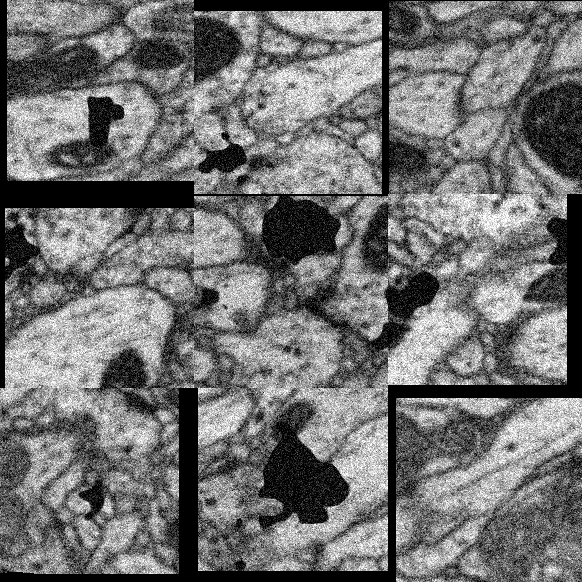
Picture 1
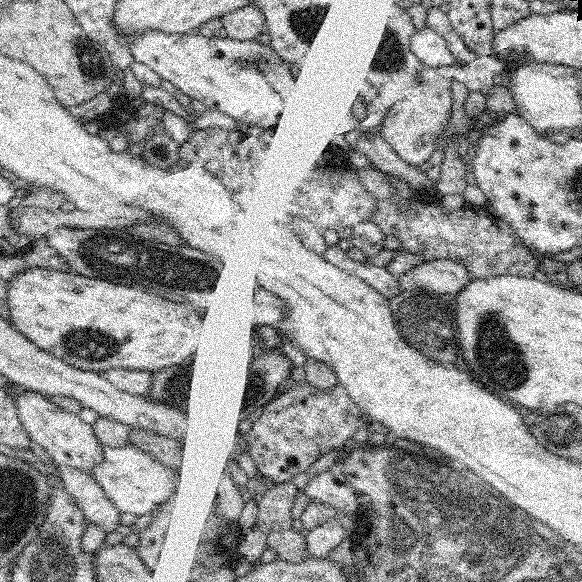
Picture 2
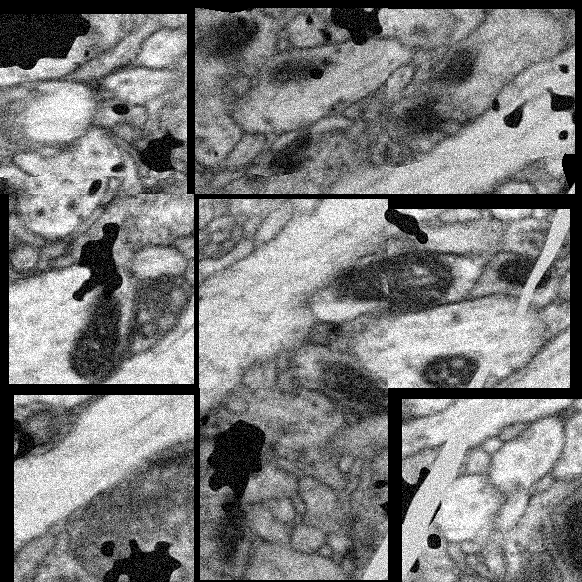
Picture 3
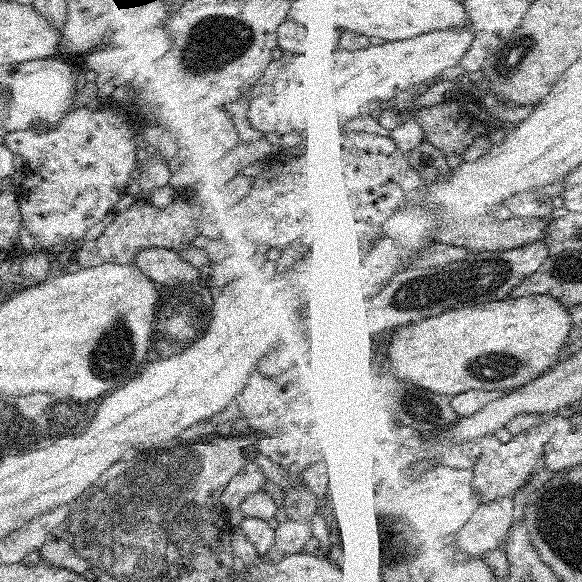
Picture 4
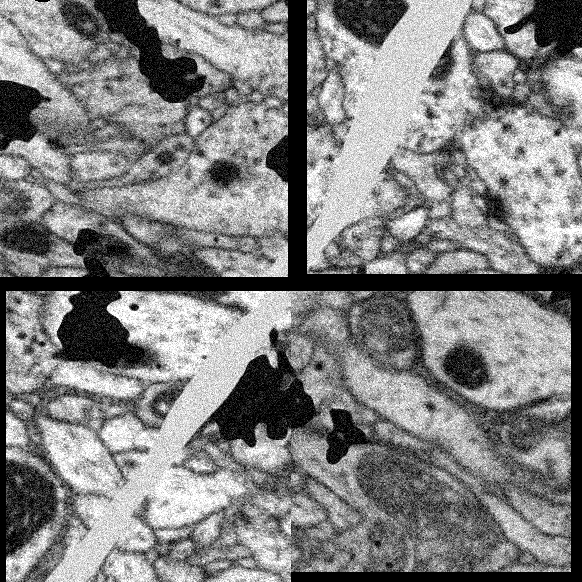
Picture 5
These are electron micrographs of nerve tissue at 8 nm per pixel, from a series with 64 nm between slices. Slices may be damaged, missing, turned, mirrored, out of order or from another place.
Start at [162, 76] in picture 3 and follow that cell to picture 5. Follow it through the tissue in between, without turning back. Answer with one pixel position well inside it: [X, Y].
[496, 68]

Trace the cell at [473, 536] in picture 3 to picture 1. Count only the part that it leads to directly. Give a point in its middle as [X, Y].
[425, 105]

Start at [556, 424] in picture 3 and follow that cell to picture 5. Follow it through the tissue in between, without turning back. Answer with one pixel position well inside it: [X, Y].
[75, 452]

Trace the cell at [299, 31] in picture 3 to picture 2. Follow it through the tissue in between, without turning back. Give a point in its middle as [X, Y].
[247, 24]

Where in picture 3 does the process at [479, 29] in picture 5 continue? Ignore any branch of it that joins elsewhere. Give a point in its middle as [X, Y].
[161, 51]

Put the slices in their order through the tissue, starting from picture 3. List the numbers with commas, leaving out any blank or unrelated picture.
3, 2, 4, 1, 5

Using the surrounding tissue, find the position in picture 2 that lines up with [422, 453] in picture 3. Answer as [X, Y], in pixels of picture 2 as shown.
[142, 433]

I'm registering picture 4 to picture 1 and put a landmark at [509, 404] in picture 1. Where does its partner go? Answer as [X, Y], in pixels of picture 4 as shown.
[109, 387]

